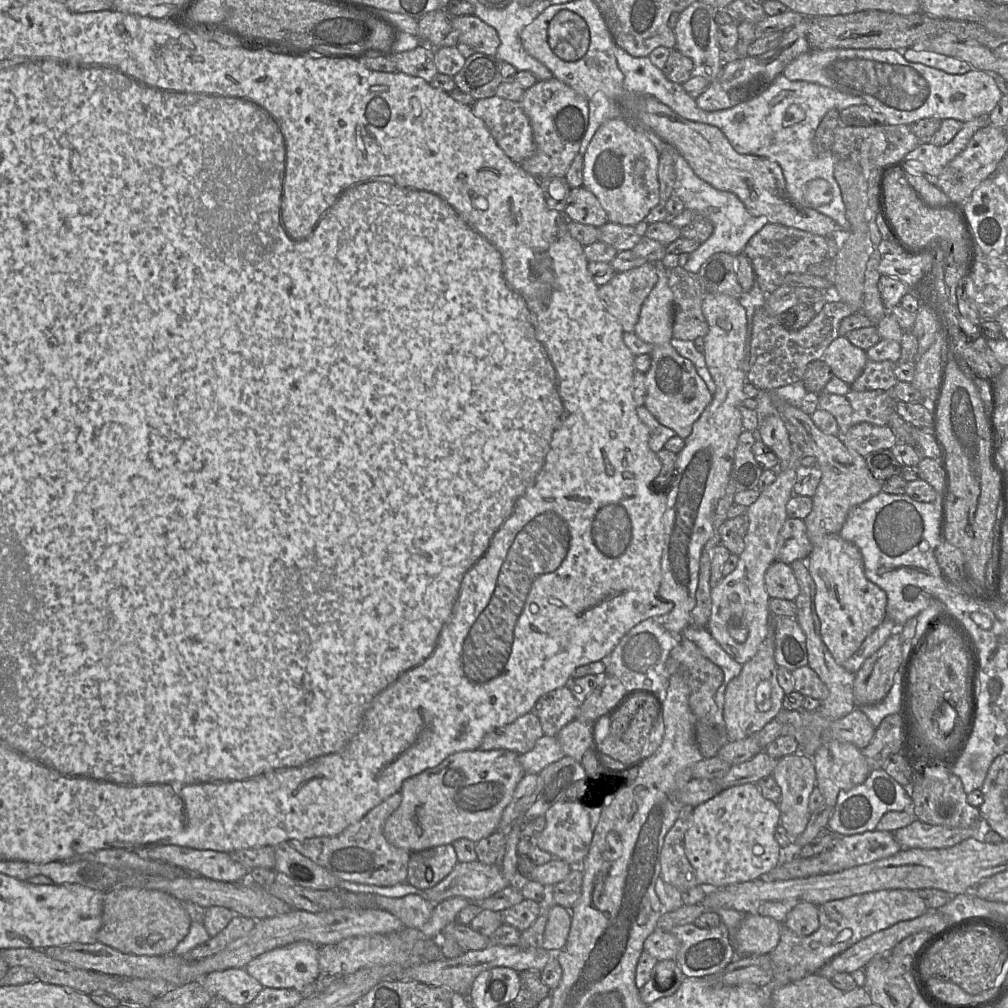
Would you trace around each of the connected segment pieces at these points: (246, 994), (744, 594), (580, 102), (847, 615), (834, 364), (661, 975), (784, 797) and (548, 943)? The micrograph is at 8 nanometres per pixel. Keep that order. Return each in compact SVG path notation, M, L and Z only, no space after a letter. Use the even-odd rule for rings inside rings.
M245 968L212 972L202 979L202 984L215 1000L234 1007L247 1006L264 988Z
M791 444L792 454L786 469L777 470L776 480L765 490L761 491L757 500L747 508L749 526L745 536L745 549L738 557L735 570L723 577L720 583L712 588L712 610L707 629L721 648L741 665L751 660L759 650L759 646L766 638L771 625L769 611L769 595L765 589L764 576L769 566L777 561L776 549L779 533L786 521L786 504L794 495L793 488L796 482L797 468L804 456L804 450L799 444ZM737 593L743 607L747 621L749 635L745 642L736 642L728 632L728 621L731 617L729 596Z
M555 77L538 81L525 90L519 101L532 127L535 152L520 167L540 181L565 177L579 149L589 124L589 100Z
M839 533L825 535L812 545L807 558L808 570L816 586L815 609L820 620L820 634L834 660L843 665L861 646L886 617L887 595L879 586L869 581L864 572L864 563L856 545L841 538Z
M838 336L821 358L834 376L851 385L862 373L868 361L866 351L854 346L845 336Z
M676 960L658 961L647 983L639 989L640 997L650 1005L660 998L673 995L685 978Z
M798 751L779 759L772 773L781 788L780 824L795 840L810 820L809 797L817 785L812 757Z
M553 905L548 911L542 948L556 955L565 946L570 928L570 910L559 905Z

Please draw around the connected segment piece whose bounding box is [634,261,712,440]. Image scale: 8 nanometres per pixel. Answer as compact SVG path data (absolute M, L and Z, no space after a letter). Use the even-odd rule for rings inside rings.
M654 263L658 281L642 304L635 334L652 346L651 366L645 373L646 399L644 406L658 420L682 439L692 432L694 422L699 418L712 400L706 383L698 375L693 363L682 357L671 345L673 338L674 298L668 284L667 269L663 263Z

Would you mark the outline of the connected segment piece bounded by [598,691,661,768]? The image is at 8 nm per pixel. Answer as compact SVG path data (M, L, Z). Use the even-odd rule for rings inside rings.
M635 691L627 693L617 708L609 713L610 731L600 746L598 754L607 755L623 763L626 767L640 764L644 744L661 712L661 707L651 692Z

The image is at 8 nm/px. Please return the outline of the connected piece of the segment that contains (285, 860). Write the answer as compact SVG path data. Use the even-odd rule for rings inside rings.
M288 842L274 846L275 872L282 872L294 880L295 884L315 890L336 889L339 879L324 867L316 864L294 849Z

